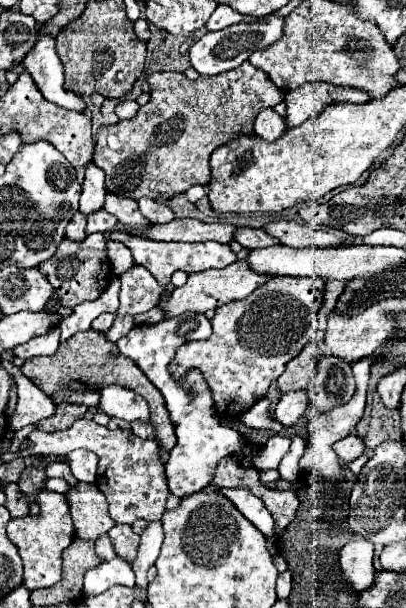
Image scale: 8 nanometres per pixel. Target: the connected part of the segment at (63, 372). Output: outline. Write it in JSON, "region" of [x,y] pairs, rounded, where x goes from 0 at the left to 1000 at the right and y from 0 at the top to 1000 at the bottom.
{"region":[[[217,541],[207,548],[187,548],[167,561],[148,564],[148,571],[143,571],[143,577],[133,584],[69,590],[54,600],[54,613],[64,620],[74,620],[113,650],[128,650],[153,633],[172,637],[172,640],[187,640],[187,643],[246,640],[246,637],[256,637],[256,630],[291,630],[291,633],[300,633],[310,640],[325,640],[325,643],[345,646],[365,660],[369,679],[374,679],[369,692],[379,696],[379,706],[384,706],[384,715],[389,715],[399,735],[419,742],[429,735],[429,729],[433,729],[429,702],[419,696],[419,683],[414,683],[409,663],[399,656],[399,646],[360,623],[360,617],[325,597],[325,590],[296,584],[286,564],[271,564],[256,548],[241,548],[232,541]]]}

